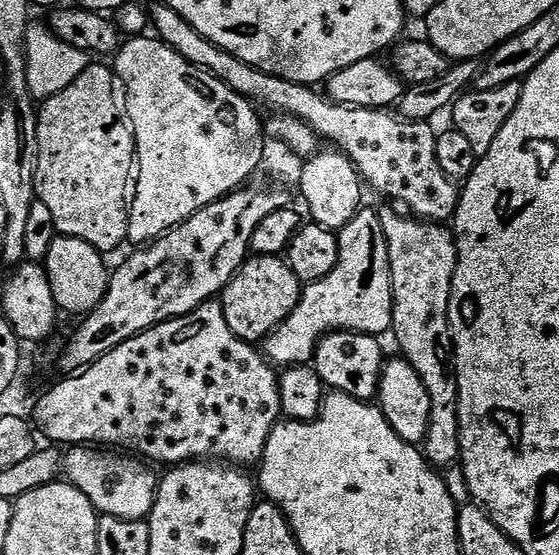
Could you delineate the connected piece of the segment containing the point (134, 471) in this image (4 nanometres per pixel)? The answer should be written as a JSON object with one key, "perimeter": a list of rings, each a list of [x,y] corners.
{"perimeter":[[[86,444],[69,447],[64,454],[65,481],[84,492],[99,515],[111,514],[124,520],[146,520],[150,517],[160,478],[149,468],[145,461],[137,457],[111,452],[106,448],[91,448]]]}

